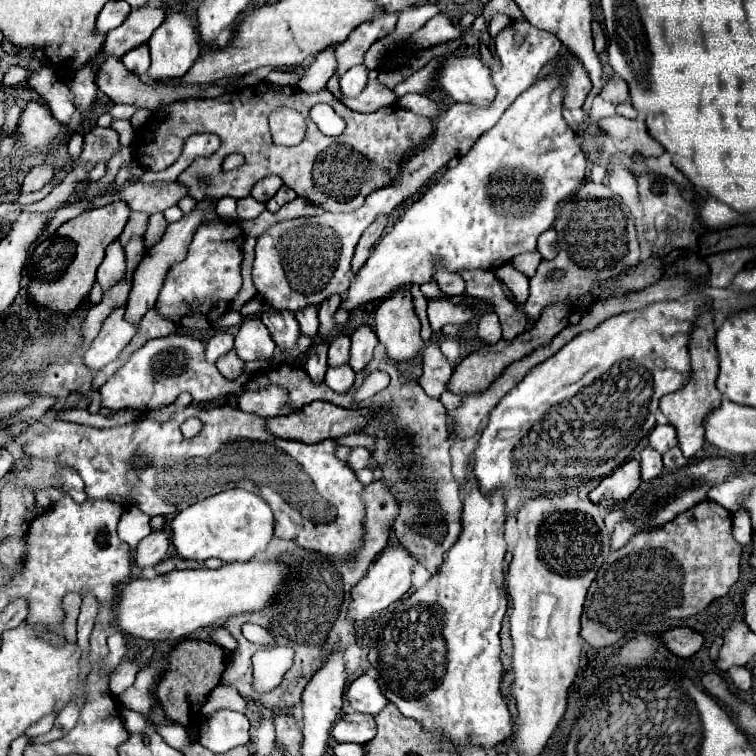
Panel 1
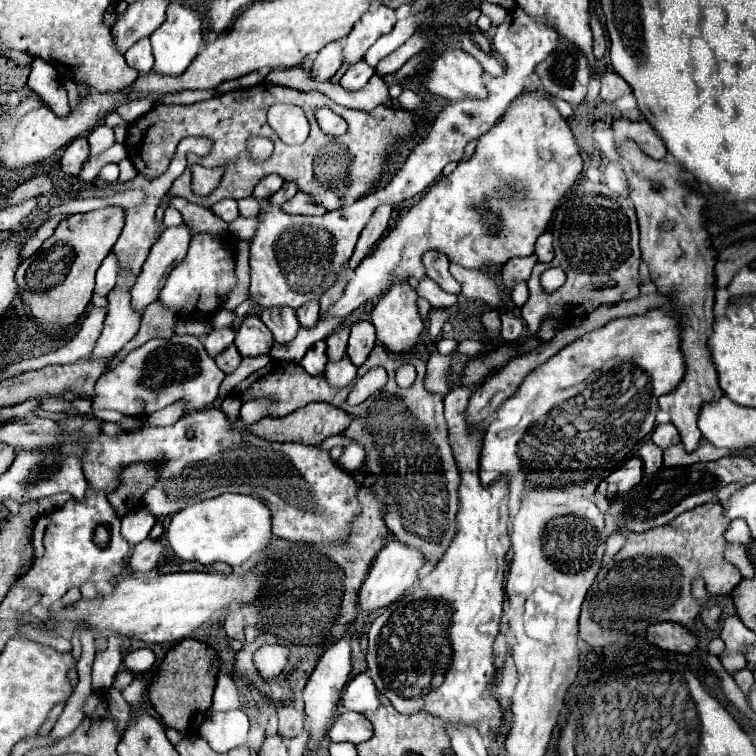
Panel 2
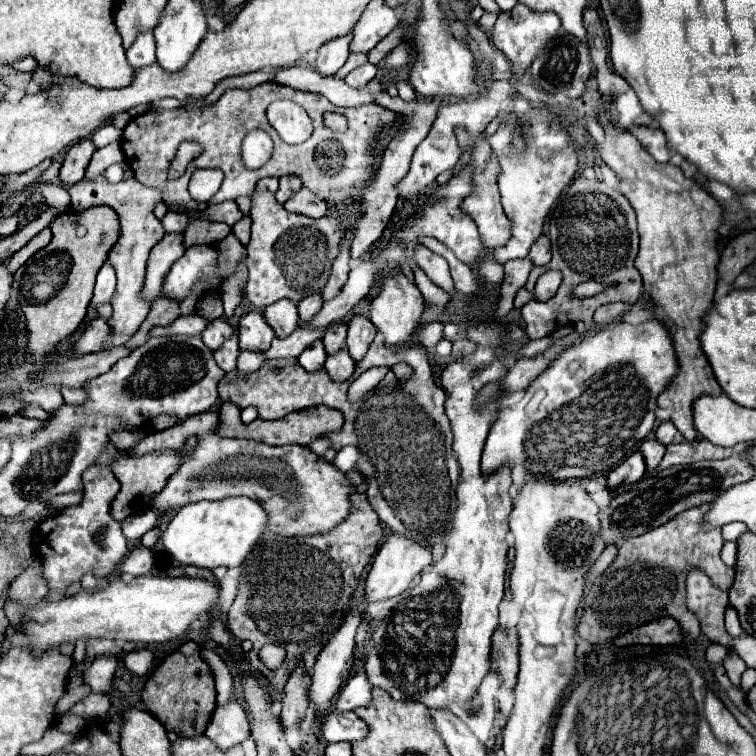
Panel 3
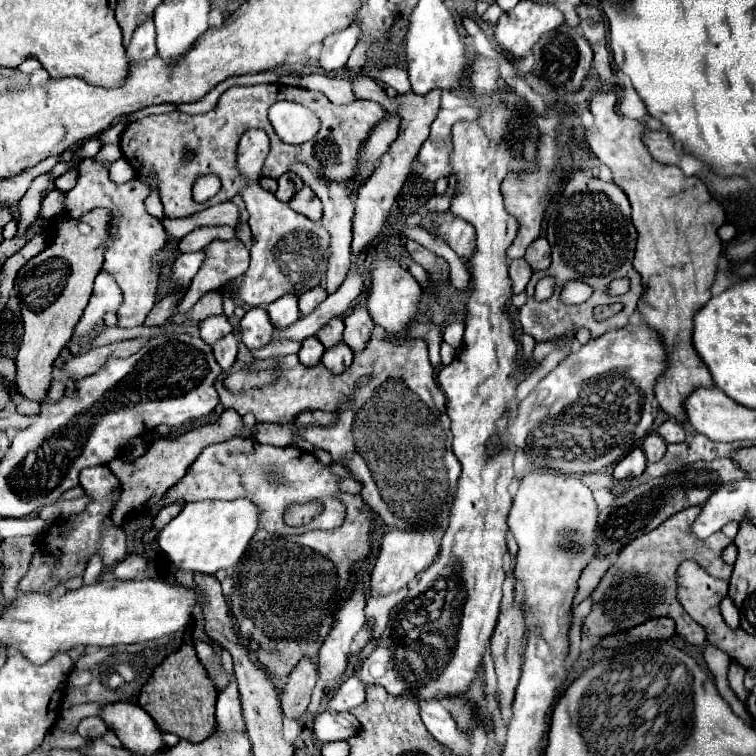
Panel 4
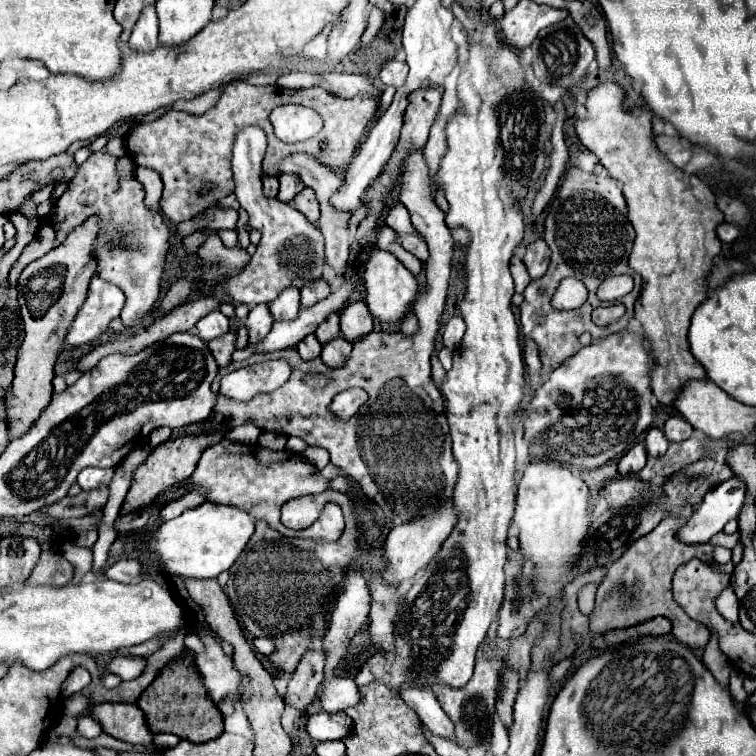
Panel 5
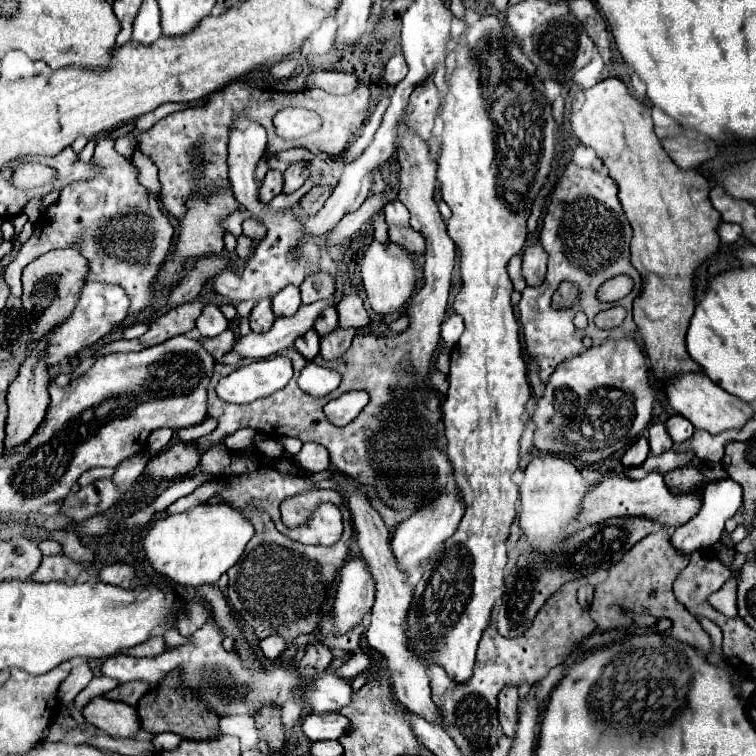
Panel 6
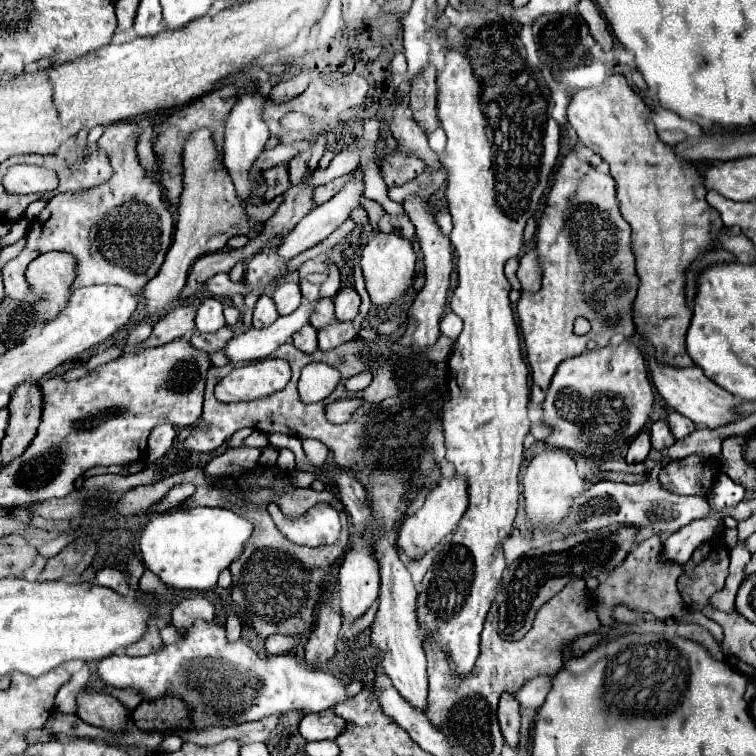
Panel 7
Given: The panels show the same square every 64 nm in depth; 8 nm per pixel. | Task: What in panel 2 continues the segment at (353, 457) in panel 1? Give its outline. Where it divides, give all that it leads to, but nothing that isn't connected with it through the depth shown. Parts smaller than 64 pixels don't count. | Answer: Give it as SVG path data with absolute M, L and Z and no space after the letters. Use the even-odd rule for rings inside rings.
M358 444L344 446L344 452L338 458L338 462L340 462L340 468L344 468L346 472L354 472L354 470L362 468L362 464L364 464L364 448L358 446Z

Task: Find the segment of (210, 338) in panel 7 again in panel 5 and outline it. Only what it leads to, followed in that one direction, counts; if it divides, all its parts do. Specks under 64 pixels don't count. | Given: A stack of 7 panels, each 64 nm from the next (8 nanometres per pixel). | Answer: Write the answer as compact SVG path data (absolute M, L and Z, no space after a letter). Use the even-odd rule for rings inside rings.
M226 332L224 336L218 336L216 340L208 342L208 348L212 352L212 356L216 358L218 366L228 366L230 364L230 356L234 352L234 334Z

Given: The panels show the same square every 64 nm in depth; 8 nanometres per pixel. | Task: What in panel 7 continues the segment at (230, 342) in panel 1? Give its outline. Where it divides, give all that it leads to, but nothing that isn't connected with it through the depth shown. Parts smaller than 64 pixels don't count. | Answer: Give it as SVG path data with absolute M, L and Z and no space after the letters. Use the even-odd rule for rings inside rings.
M206 298L196 314L196 330L200 332L216 332L226 326L222 316L222 302L218 298Z

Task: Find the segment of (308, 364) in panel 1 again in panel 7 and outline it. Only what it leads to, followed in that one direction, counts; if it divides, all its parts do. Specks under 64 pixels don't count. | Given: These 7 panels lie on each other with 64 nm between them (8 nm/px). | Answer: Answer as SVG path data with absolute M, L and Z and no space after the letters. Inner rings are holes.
M306 324L306 328L300 328L300 332L296 332L296 336L292 336L294 346L302 352L316 352L318 342L316 342L316 328L312 328L310 324Z

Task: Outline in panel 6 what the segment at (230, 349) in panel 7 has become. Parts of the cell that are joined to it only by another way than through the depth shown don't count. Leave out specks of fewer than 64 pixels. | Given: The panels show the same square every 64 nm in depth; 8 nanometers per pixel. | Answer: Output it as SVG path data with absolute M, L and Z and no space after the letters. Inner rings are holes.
M318 300L308 306L302 304L294 316L276 318L268 332L262 332L262 334L250 332L248 336L238 338L236 344L232 346L232 352L236 352L240 358L254 358L254 360L262 360L262 358L272 356L278 350L292 346L298 336L308 332L314 326L314 320L320 316L320 312L328 304L334 304L334 302Z

